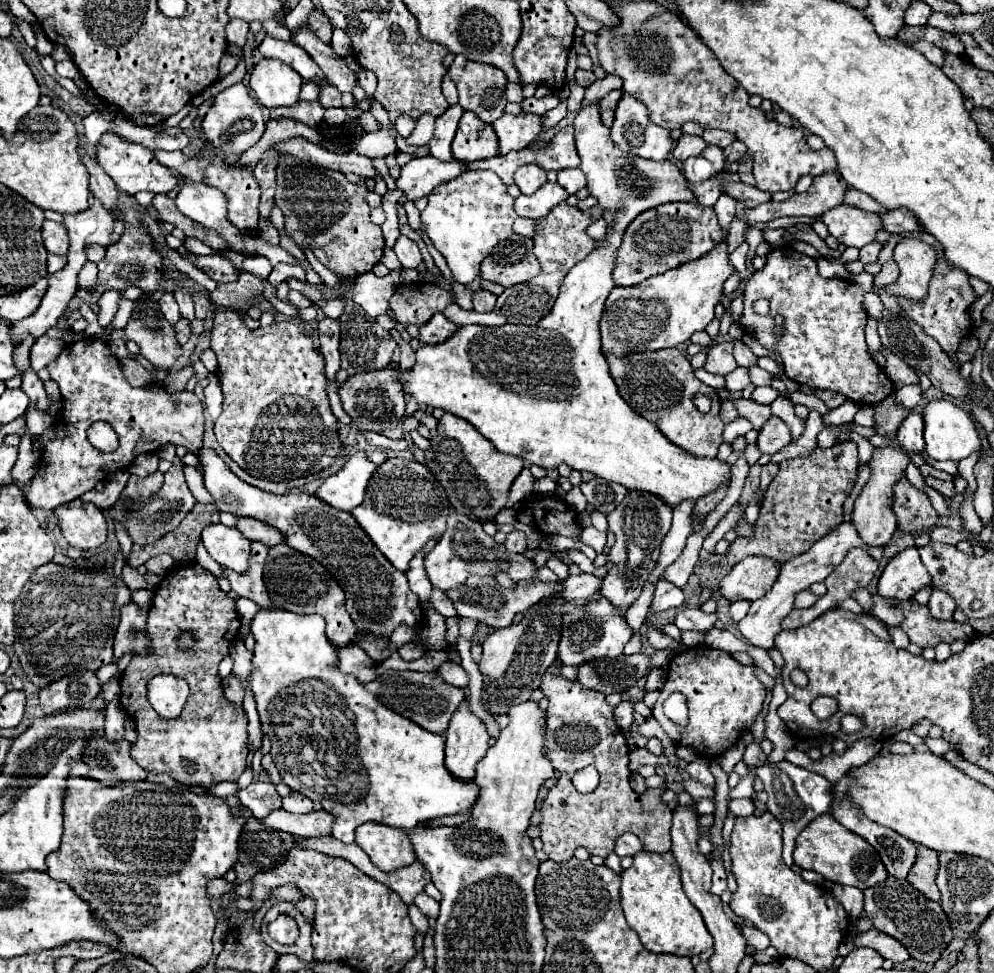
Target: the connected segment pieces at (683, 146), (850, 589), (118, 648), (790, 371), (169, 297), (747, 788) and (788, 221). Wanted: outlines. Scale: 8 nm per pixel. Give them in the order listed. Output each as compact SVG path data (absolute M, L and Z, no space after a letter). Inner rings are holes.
M682 135L676 143L676 149L672 151L676 161L686 161L688 157L696 157L706 149L706 141L696 135Z
M850 549L848 557L824 579L826 595L822 595L812 607L808 609L794 609L784 621L782 629L796 629L808 625L822 613L838 607L844 599L854 597L854 593L862 587L868 587L878 563L868 555L866 549Z
M132 601L124 605L120 613L122 613L122 619L116 631L116 639L114 639L114 661L118 661L124 653L148 651L148 639L144 637L148 613Z
M792 245L776 247L768 253L764 269L756 271L744 289L744 311L738 319L738 325L744 329L744 333L752 335L762 347L780 353L784 361L784 371L792 381L814 389L828 389L828 391L842 393L860 405L876 405L884 401L884 397L894 393L894 383L886 375L886 371L874 361L874 357L868 353L868 347L864 341L866 323L868 323L868 313L864 307L862 287L846 279L824 279L818 273L816 259L804 253L798 253ZM756 299L770 301L770 313L766 317L760 317L754 313L752 303ZM776 315L782 315L786 321L786 331L780 339L776 339L774 335Z
M164 293L162 295L160 309L162 309L162 313L164 313L164 317L166 317L168 323L174 325L180 319L180 309L178 309L178 303L176 303L176 299L174 299L172 293Z
M750 767L749 769L750 773L748 776L742 777L737 786L730 790L729 798L738 799L754 796L755 767Z
M783 217L778 218L776 220L773 220L771 222L768 222L765 226L764 231L769 229L777 229L777 228L786 228L798 224L798 223L805 223L805 224L813 224L816 219L819 219L820 217L815 218L809 218L809 217Z

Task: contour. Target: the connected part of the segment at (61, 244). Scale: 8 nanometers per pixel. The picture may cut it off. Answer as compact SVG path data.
M46 219L44 227L42 227L42 239L44 239L48 253L54 253L54 255L66 255L68 253L70 239L68 239L64 225Z

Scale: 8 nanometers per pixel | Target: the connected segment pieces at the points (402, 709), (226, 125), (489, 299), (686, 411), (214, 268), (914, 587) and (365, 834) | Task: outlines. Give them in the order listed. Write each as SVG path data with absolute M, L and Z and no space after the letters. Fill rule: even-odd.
M388 669L388 675L378 677L376 681L370 681L364 685L370 693L374 693L388 709L396 711L398 715L404 715L418 723L420 727L432 731L432 733L444 733L448 727L448 721L460 701L464 699L464 689L454 687L446 683L436 673L416 673L416 671L394 671Z
M236 83L224 91L220 91L214 99L214 105L208 109L204 121L202 121L202 131L206 135L206 139L220 149L224 155L238 155L248 151L250 147L254 147L264 131L266 131L266 123L264 123L264 113L262 113L262 105L248 93L244 83Z
M478 289L478 291L474 291L472 303L474 303L474 309L480 311L480 313L492 311L494 303L496 303L496 295L490 293L490 291L486 291L486 289Z
M660 349L660 351L646 351L646 353L632 353L624 359L608 355L610 375L618 385L620 395L624 401L644 419L658 425L662 435L684 449L690 455L700 457L716 457L718 447L722 443L722 429L724 423L718 415L720 411L720 397L716 389L702 383L688 361L688 357L674 349ZM702 393L712 401L712 407L708 413L698 411L694 405L694 397Z
M186 253L186 259L190 263L194 263L198 269L202 269L210 279L218 281L218 283L226 283L226 281L236 281L238 277L238 269L220 253L214 255L196 255L196 253Z
M910 547L886 565L882 577L878 579L878 595L908 599L924 585L930 585L930 575L924 571L918 549Z
M364 823L356 827L356 843L380 871L396 871L416 861L406 831Z

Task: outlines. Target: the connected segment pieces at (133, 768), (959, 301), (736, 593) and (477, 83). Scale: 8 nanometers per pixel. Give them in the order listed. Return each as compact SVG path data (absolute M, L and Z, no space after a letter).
M100 733L100 737L92 737L82 757L82 761L88 765L88 775L104 781L104 785L146 779L146 771L130 757L130 747L130 741L108 741L104 733Z
M938 247L938 263L934 269L934 275L930 279L930 287L928 287L928 297L922 303L908 303L908 307L904 309L908 317L912 317L930 337L934 337L938 341L938 345L948 353L956 353L960 341L970 333L972 321L970 321L970 305L974 303L974 295L972 295L972 285L970 285L970 277L968 273L960 271L960 269L952 269L950 265L946 265L944 257L942 257L942 247Z
M746 557L722 579L722 595L730 601L756 601L768 593L778 577L778 561L768 557Z
M456 55L452 65L448 67L448 73L458 87L458 93L460 93L458 103L464 107L464 111L474 111L486 123L494 123L504 113L504 107L506 107L506 97L504 97L506 75L500 69L486 65L486 63L478 63L478 61L468 61L464 55Z

